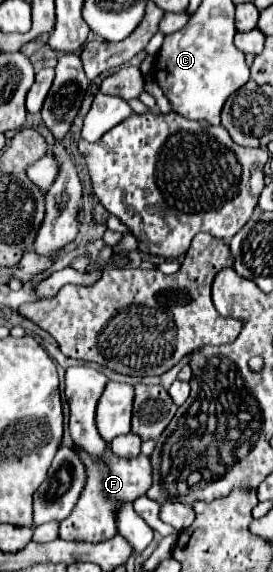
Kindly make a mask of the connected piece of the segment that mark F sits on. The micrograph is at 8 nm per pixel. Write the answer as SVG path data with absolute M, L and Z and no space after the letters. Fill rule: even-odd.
M73 447L75 453L81 457L85 471L87 471L87 483L81 491L81 497L73 509L73 513L59 523L59 537L65 541L85 541L85 543L101 543L111 539L117 533L117 509L125 503L133 503L137 497L145 495L149 491L149 485L153 483L149 457L143 453L133 459L121 459L111 453L111 449L105 451L101 459L91 459L83 449Z

